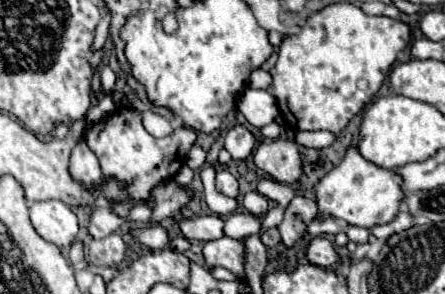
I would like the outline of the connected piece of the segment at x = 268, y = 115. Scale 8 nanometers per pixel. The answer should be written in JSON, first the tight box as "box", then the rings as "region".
{"box":[237,89,279,127],"region":[[[245,89],[237,101],[237,109],[255,127],[265,127],[279,115],[275,97],[263,89]]]}

